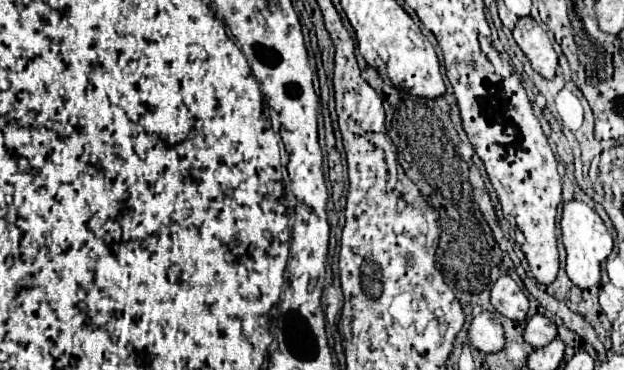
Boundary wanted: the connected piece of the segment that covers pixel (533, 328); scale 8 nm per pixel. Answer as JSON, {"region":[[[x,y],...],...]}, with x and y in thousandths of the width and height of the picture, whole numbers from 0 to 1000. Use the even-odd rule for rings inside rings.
{"region":[[[857,851],[845,868],[838,911],[854,943],[864,943],[893,911],[893,878],[873,851]]]}

